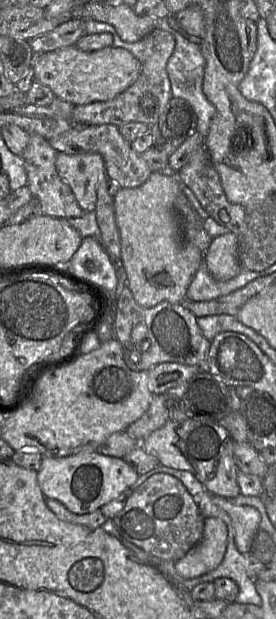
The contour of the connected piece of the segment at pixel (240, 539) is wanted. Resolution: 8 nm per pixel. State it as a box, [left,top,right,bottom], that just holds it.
[212,496,260,554]

